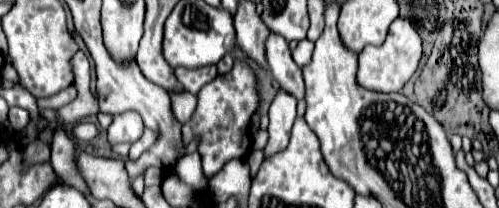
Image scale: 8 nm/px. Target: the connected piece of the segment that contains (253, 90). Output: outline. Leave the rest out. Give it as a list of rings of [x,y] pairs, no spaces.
[[[235,61],[233,69],[225,75],[217,75],[215,81],[207,83],[199,91],[199,105],[189,123],[183,125],[183,145],[197,139],[197,151],[203,161],[203,175],[209,181],[221,171],[221,167],[231,159],[245,159],[251,151],[249,121],[259,107],[259,87],[253,69],[245,61]]]

